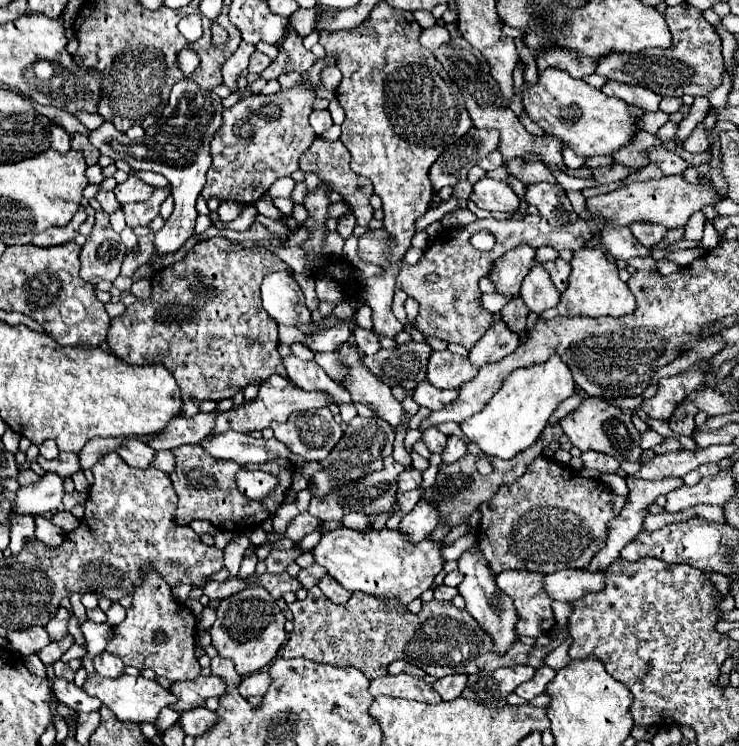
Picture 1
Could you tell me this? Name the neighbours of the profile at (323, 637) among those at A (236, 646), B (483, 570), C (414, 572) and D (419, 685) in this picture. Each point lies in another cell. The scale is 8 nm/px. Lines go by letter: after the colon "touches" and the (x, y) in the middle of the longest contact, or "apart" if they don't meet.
A: touches (283, 643)
B: touches (489, 637)
C: touches (372, 597)
D: touches (378, 677)

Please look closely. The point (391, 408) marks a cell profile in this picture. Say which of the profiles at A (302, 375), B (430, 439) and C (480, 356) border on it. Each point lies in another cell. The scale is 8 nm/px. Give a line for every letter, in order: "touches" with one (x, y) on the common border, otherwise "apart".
A: touches (348, 392)
B: apart
C: apart

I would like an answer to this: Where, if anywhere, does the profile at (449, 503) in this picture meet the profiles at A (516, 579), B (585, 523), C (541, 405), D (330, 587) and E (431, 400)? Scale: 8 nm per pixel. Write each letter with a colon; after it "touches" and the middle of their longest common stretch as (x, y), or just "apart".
A: apart
B: touches (507, 483)
C: touches (520, 451)
D: apart
E: apart

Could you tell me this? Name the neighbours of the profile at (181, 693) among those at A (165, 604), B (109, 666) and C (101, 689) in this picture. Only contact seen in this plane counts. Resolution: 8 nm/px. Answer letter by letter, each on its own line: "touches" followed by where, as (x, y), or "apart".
A: touches (187, 680)
B: apart
C: touches (174, 696)

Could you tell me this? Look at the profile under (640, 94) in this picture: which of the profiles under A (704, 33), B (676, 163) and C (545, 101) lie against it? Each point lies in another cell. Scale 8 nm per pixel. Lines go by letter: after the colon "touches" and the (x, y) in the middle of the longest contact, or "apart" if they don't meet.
A: touches (636, 85)
B: apart
C: touches (614, 97)

